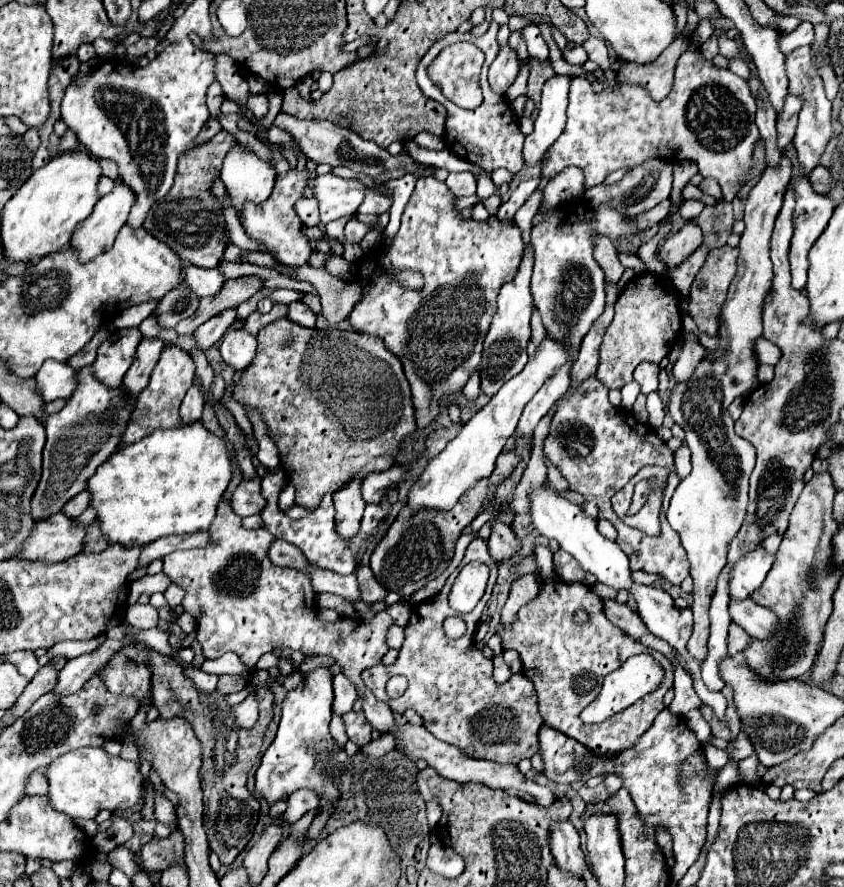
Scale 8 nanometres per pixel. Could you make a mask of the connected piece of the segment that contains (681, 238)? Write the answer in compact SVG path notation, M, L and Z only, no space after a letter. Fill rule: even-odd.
M690 221L678 233L666 239L662 249L658 251L658 259L664 263L664 267L672 269L684 263L700 245L702 245L702 229L694 221Z

